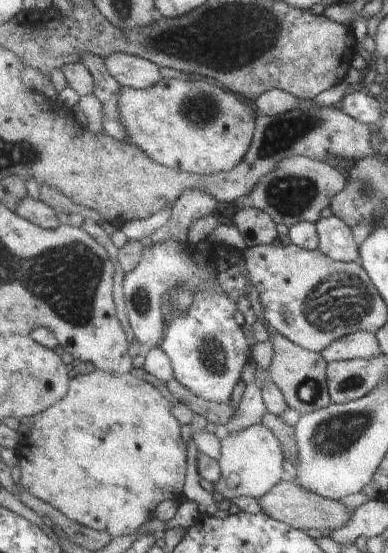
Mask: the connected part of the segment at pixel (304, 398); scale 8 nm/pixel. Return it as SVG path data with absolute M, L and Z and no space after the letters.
M265 318L261 324L267 330L268 340L274 347L274 356L270 368L271 380L274 381L284 393L289 408L296 410L304 416L332 404L329 393L328 362L324 355L298 346L283 334L280 334Z

